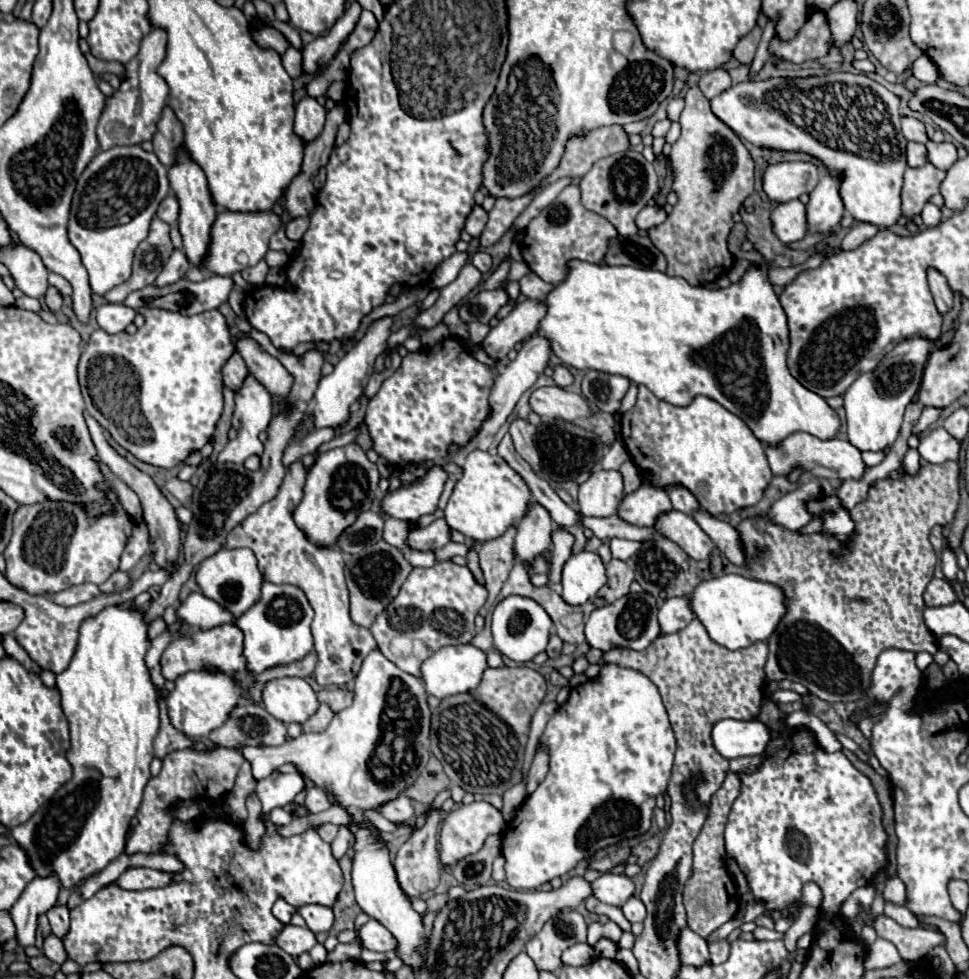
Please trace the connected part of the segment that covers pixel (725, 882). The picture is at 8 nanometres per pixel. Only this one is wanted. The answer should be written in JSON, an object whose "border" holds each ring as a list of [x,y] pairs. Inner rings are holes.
{"border":[[[729,774],[729,780],[725,780],[723,786],[713,794],[713,800],[709,804],[709,816],[693,844],[693,874],[685,884],[683,904],[687,910],[687,926],[703,938],[711,934],[715,928],[719,928],[721,924],[725,924],[727,920],[731,920],[739,908],[739,890],[735,888],[733,880],[727,874],[727,868],[725,868],[727,852],[723,844],[727,814],[737,796],[739,796],[739,778],[737,774]]]}

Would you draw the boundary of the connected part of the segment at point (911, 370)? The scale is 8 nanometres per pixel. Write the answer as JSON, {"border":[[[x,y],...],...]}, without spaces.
{"border":[[[907,338],[899,342],[889,354],[883,356],[879,366],[859,378],[843,394],[843,408],[847,414],[849,442],[859,450],[881,452],[891,446],[899,436],[905,406],[913,400],[921,386],[925,362],[931,354],[931,342],[925,338]]]}

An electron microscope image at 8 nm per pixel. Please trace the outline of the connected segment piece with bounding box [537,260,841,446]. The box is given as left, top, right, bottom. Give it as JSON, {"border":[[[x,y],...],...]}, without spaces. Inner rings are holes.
{"border":[[[569,260],[567,262],[567,276],[561,284],[553,286],[553,290],[545,296],[543,304],[547,306],[547,314],[543,316],[543,320],[539,322],[537,334],[545,336],[551,344],[551,352],[555,356],[559,356],[559,360],[565,366],[573,366],[577,370],[599,370],[599,372],[607,372],[607,374],[619,374],[629,378],[635,384],[645,384],[657,398],[667,400],[675,406],[687,406],[697,394],[709,396],[713,400],[717,400],[721,406],[725,406],[727,410],[731,410],[733,414],[737,414],[741,420],[745,420],[745,424],[753,430],[753,434],[763,442],[763,444],[779,444],[783,438],[787,438],[793,432],[809,432],[821,440],[829,440],[835,438],[839,432],[839,416],[835,410],[831,410],[827,406],[827,402],[817,396],[815,392],[809,392],[807,388],[803,388],[787,370],[787,318],[785,312],[779,304],[777,294],[773,292],[771,282],[767,280],[767,268],[761,266],[751,266],[743,278],[737,284],[731,284],[729,288],[719,288],[719,290],[705,290],[704,286],[691,286],[689,282],[681,280],[681,278],[671,278],[663,272],[657,270],[641,270],[641,268],[633,268],[633,266],[601,266],[601,264],[589,264],[583,260]],[[775,338],[781,338],[781,346],[775,348]]]}

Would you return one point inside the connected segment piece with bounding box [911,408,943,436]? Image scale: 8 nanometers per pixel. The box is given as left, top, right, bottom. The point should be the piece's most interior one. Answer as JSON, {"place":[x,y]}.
{"place":[929,415]}

